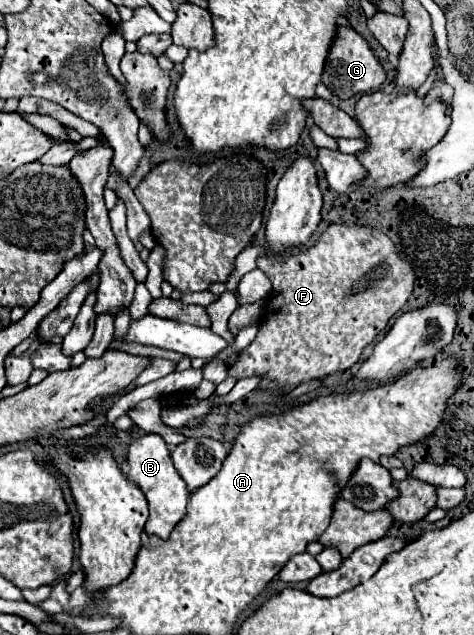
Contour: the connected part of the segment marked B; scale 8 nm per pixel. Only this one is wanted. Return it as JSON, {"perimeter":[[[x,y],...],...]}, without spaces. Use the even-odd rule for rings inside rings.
{"perimeter":[[[143,435],[129,445],[127,465],[129,465],[127,477],[143,491],[143,495],[149,503],[149,519],[147,519],[147,525],[145,525],[145,533],[147,535],[157,535],[157,537],[167,541],[173,527],[177,525],[177,521],[183,519],[185,507],[187,507],[187,501],[189,501],[185,481],[179,477],[177,469],[173,467],[171,451],[167,449],[165,441],[159,435]]]}

